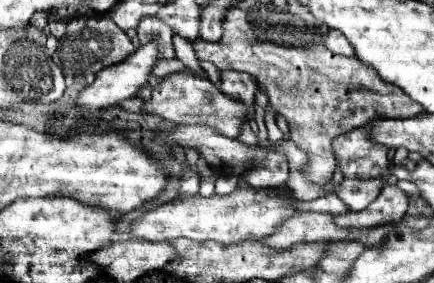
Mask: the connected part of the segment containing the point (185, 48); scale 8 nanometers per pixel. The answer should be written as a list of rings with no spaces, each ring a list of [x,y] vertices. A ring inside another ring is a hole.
[[[174,37],[174,49],[176,49],[176,57],[186,65],[186,69],[194,75],[200,75],[202,73],[202,67],[200,67],[200,61],[192,49],[192,41],[188,39],[180,39],[180,37]]]

